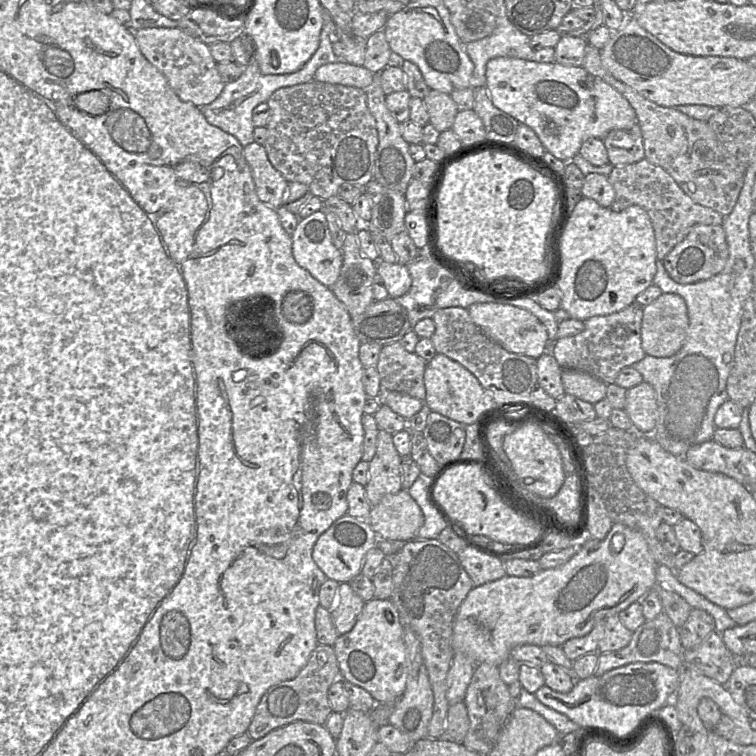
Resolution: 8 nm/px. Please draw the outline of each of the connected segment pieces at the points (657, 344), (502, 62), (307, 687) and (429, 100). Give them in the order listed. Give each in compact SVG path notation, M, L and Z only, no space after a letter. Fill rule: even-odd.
M662 293L652 303L643 307L641 343L644 352L654 357L670 357L683 346L689 326L685 300L675 293Z
M496 57L487 62L485 86L498 109L530 127L545 149L563 161L579 154L587 139L604 139L612 130L627 130L638 123L629 102L582 66Z
M320 645L311 653L307 664L291 680L277 683L263 694L253 719L246 731L253 740L295 721L324 725L332 713L328 700L331 684L340 677L340 670L333 646Z
M431 89L423 98L429 120L438 132L452 128L458 109L450 94Z

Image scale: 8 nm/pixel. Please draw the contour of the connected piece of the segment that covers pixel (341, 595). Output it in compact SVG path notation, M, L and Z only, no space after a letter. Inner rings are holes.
M340 583L336 606L332 608L331 617L338 634L346 634L355 626L365 604L349 583Z

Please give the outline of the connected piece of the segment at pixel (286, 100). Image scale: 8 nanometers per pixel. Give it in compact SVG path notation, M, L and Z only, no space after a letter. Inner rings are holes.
M319 81L282 87L267 100L271 115L264 143L268 159L288 182L307 185L313 196L327 200L337 196L341 185L365 188L373 179L375 154L378 146L376 121L367 107L366 91L353 86Z

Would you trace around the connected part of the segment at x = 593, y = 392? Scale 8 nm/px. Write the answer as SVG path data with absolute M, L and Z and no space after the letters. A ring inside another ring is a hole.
M562 369L564 392L595 404L606 397L607 384L584 371Z

